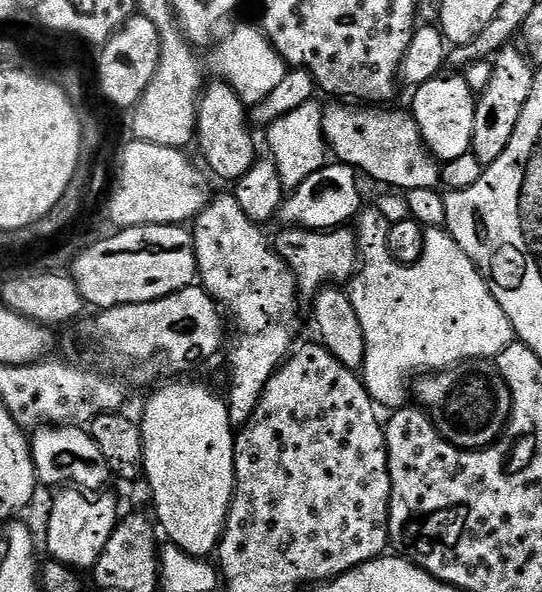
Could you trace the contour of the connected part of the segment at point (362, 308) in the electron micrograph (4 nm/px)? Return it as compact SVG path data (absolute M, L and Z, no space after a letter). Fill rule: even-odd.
M366 208L359 213L356 219L356 233L358 235L358 257L361 265L359 265L354 277L349 279L348 293L352 300L352 308L356 308L356 317L360 320L360 328L364 328L364 364L360 371L360 377L366 386L366 391L370 393L370 399L379 407L390 406L389 408L402 408L407 405L406 394L408 398L408 382L406 386L406 377L409 374L418 376L423 372L449 370L451 366L459 366L462 362L497 359L498 354L504 352L504 348L508 348L510 343L515 341L516 335L512 324L508 320L508 316L504 312L504 308L500 308L500 304L492 296L490 283L482 277L481 272L474 266L474 261L466 255L464 248L460 248L460 244L449 232L442 228L427 229L422 259L412 263L410 266L404 266L390 255L390 250L386 247L390 228L391 223L389 221L386 222L385 216L378 210L369 210L369 208Z

